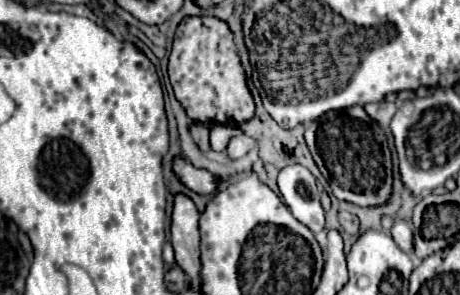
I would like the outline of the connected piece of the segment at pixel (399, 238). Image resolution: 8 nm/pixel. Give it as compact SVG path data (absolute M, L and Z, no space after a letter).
M395 219L391 227L391 237L407 253L413 255L413 231L405 219Z

